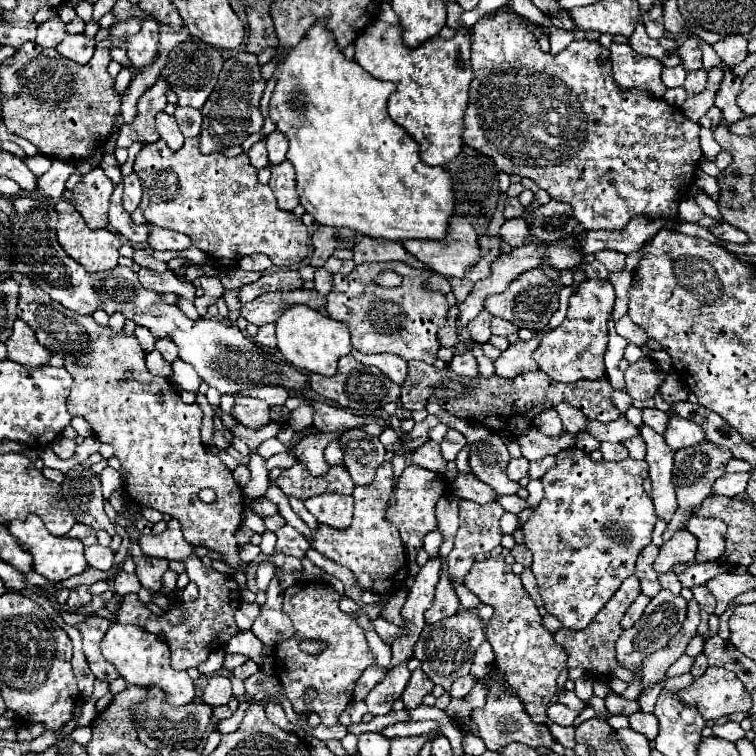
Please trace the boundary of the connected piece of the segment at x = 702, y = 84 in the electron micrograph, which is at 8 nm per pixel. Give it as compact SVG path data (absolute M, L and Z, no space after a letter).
M700 68L700 70L696 70L696 72L690 72L690 74L686 76L684 88L686 88L686 92L688 92L690 98L696 96L696 94L700 94L700 92L706 88L706 70Z

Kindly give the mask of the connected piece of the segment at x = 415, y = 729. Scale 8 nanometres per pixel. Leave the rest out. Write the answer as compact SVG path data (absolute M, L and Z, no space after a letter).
M428 720L428 722L398 722L394 726L388 726L382 730L382 734L386 738L396 738L396 736L420 736L420 734L428 734L428 732L436 732L440 730L440 724L434 722L434 720Z

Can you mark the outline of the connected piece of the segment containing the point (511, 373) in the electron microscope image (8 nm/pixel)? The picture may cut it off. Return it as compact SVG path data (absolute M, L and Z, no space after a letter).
M538 336L530 338L528 342L518 340L516 344L510 344L508 350L504 350L500 354L500 358L494 360L496 374L502 376L502 378L516 378L518 374L536 370L538 364L534 364L532 352L538 348L538 344L540 344L540 338Z

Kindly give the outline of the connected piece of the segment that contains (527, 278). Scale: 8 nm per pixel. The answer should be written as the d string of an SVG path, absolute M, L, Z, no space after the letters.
M534 268L534 270L528 270L528 272L520 274L514 282L510 282L506 292L488 296L486 302L484 302L484 308L492 316L498 316L498 318L514 322L518 328L538 330L538 328L548 326L550 316L556 312L556 308L558 308L558 290L556 290L554 282L542 270Z

